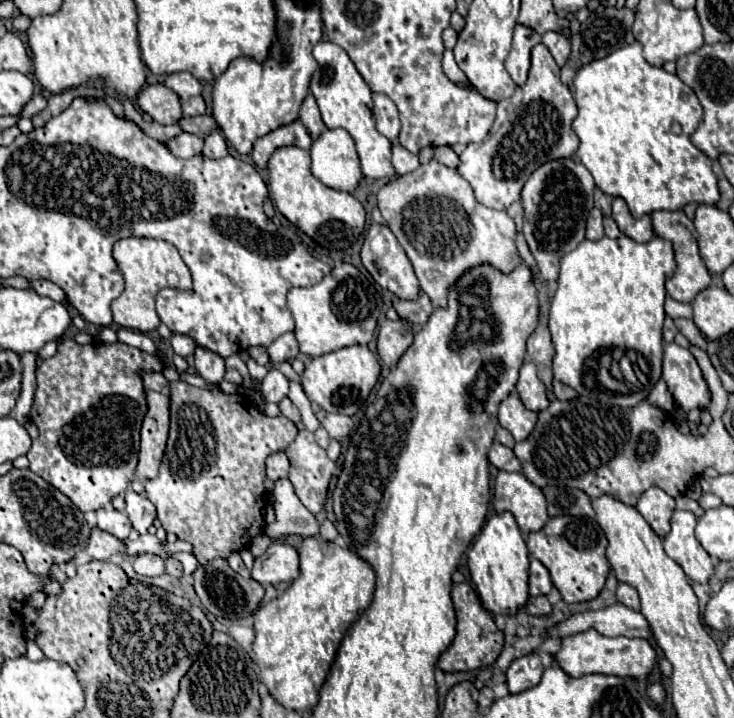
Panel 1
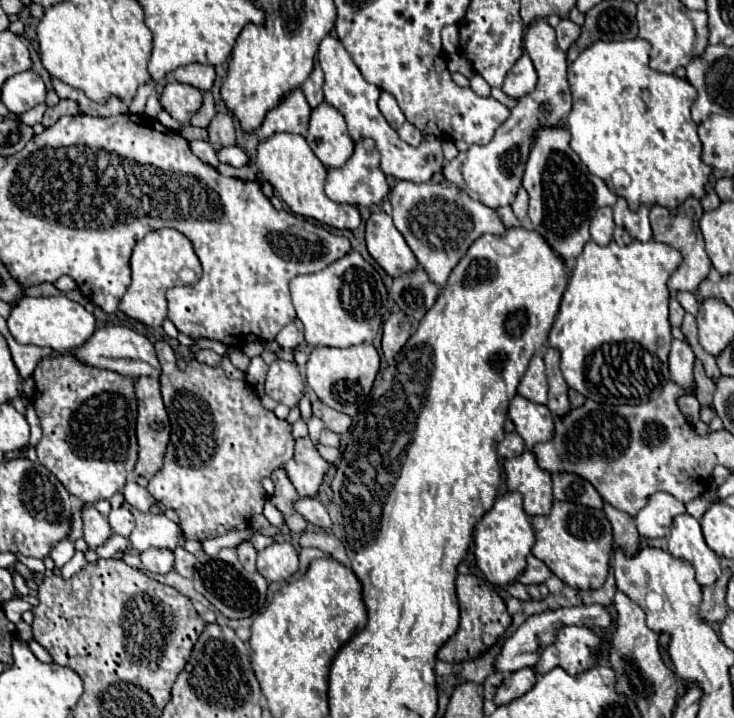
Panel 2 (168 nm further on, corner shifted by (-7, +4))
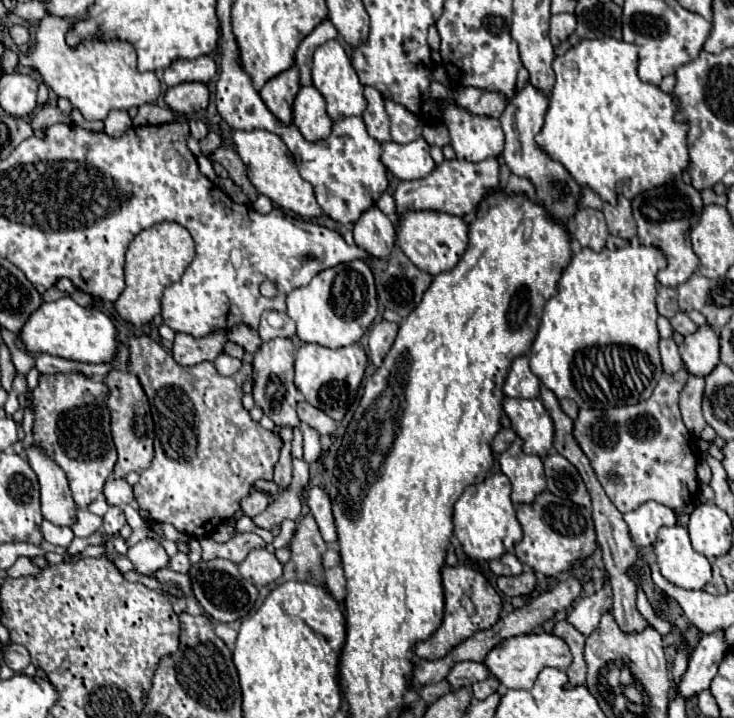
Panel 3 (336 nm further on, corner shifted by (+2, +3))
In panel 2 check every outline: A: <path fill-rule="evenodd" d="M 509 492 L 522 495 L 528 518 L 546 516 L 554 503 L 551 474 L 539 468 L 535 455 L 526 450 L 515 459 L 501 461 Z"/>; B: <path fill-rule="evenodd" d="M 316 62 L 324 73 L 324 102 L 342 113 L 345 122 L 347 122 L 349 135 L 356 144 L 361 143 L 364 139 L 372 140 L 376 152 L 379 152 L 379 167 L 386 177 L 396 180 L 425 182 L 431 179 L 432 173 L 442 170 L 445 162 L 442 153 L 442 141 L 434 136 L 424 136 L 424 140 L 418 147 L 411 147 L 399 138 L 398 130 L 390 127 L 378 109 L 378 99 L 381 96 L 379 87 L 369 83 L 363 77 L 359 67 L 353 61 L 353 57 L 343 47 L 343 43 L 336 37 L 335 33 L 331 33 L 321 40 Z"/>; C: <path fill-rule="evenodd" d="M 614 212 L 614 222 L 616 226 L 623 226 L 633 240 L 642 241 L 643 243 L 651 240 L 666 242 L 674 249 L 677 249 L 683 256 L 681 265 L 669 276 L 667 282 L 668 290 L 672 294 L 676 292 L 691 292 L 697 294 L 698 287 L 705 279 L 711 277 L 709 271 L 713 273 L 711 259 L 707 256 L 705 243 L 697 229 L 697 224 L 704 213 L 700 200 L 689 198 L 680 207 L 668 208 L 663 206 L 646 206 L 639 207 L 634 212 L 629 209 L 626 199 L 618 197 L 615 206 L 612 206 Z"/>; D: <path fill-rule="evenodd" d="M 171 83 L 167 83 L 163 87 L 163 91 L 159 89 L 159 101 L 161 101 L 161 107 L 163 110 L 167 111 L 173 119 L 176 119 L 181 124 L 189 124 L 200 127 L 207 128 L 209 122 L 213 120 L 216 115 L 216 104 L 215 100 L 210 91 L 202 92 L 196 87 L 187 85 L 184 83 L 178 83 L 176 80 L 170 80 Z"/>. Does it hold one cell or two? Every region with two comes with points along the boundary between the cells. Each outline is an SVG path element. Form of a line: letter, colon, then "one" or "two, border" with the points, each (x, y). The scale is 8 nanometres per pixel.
A: one
B: one
C: two, border (650, 206), (648, 219), (652, 237)
D: two, border (202, 92), (201, 104), (188, 121)

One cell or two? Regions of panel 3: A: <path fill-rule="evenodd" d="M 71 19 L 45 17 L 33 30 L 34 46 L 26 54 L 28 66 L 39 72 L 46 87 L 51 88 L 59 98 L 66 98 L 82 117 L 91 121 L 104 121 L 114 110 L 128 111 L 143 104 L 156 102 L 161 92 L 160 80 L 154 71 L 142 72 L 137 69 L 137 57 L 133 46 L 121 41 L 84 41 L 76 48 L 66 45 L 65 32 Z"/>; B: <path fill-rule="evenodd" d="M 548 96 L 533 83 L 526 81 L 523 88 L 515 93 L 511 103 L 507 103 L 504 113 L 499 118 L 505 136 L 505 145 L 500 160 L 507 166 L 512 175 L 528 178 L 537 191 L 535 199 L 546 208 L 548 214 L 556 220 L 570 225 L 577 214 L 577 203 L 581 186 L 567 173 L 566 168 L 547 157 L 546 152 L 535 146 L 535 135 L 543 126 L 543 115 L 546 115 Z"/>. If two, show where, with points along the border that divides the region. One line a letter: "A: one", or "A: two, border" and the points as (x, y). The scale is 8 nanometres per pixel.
A: one
B: one

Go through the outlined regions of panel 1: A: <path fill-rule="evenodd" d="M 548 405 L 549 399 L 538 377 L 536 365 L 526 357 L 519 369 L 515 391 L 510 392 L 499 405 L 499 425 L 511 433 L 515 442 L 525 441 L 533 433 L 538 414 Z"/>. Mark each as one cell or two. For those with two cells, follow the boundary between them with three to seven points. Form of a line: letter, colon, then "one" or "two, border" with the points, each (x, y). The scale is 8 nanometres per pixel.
A: two, border (515, 389), (521, 402), (529, 410), (533, 410), (537, 414)

